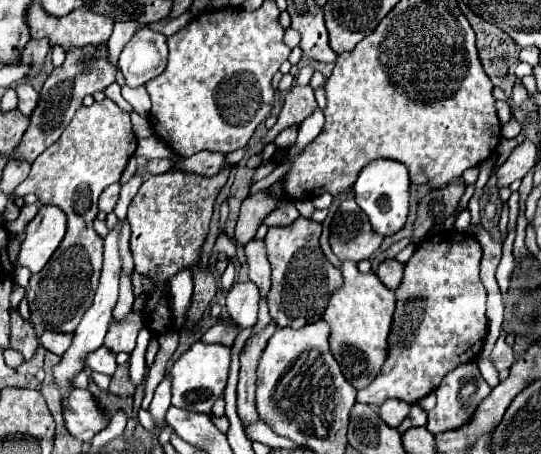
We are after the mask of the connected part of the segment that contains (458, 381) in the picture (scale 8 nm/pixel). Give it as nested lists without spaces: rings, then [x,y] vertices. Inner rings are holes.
[[[467,362],[463,366],[457,366],[453,372],[449,372],[443,382],[439,384],[439,388],[435,390],[435,396],[437,396],[437,404],[435,408],[429,412],[429,420],[427,420],[427,430],[431,434],[441,434],[441,432],[447,432],[447,430],[457,430],[461,426],[465,426],[477,406],[491,394],[491,386],[483,380],[483,376],[479,374],[479,368],[475,362]]]

